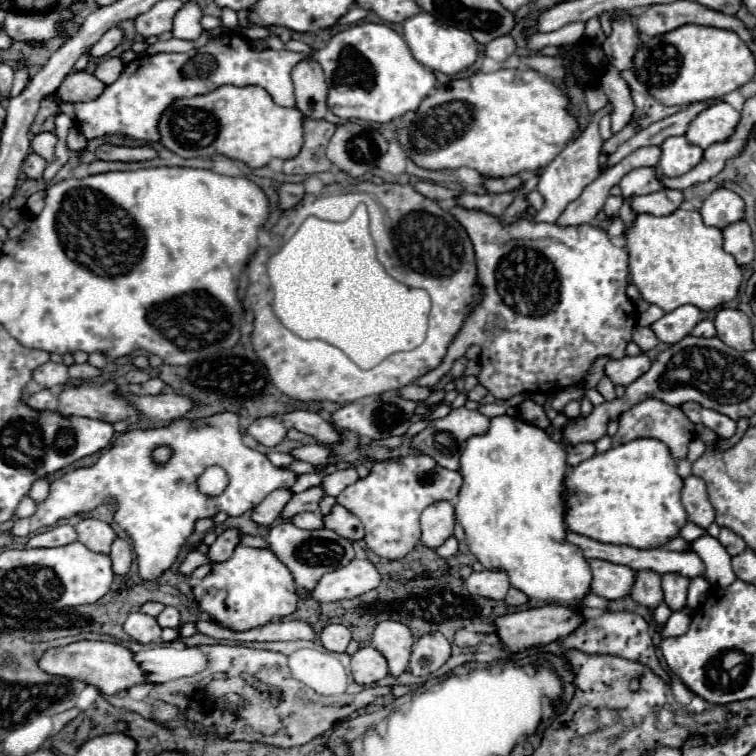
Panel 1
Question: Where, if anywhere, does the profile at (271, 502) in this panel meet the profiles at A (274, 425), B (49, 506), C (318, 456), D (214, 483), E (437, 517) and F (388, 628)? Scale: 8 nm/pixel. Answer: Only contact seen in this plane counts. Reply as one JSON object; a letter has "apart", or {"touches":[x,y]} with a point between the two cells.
{"A":"apart","B":{"touches":[268,495]},"C":"apart","D":"apart","E":"apart","F":"apart"}

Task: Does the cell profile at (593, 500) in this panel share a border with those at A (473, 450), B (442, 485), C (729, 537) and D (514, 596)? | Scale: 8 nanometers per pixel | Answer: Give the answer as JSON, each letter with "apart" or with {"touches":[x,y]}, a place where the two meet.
{"A":{"touches":[563,500]},"B":"apart","C":"apart","D":"apart"}

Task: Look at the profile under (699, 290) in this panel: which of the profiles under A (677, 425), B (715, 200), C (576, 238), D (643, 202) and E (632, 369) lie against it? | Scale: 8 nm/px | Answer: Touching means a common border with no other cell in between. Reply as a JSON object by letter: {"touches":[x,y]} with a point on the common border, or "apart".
{"A":"apart","B":{"touches":[706,224]},"C":{"touches":[628,264]},"D":{"touches":[659,215]},"E":"apart"}

